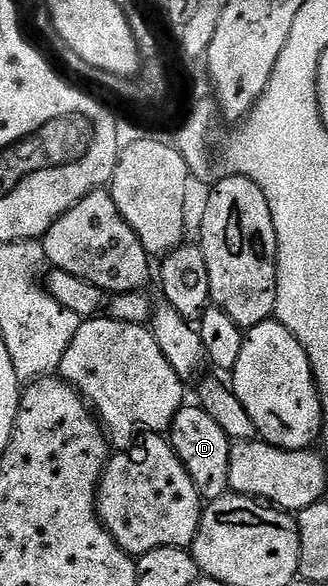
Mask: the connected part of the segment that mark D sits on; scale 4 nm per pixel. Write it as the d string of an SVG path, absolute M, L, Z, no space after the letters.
M200 405L182 407L181 412L173 418L167 438L173 446L174 453L179 457L179 461L183 461L195 489L201 494L201 498L206 504L230 494L231 441L227 437L227 433L223 433L223 429L219 429L219 424Z

